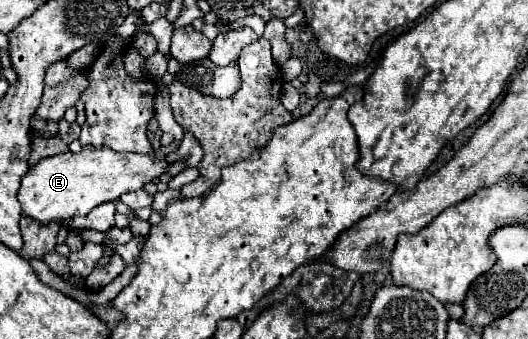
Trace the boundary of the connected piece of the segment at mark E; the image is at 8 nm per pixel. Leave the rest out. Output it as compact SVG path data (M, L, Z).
M84 147L80 153L66 151L42 159L38 165L22 177L18 201L24 215L48 221L64 221L72 215L88 215L94 207L116 201L122 193L138 191L152 179L168 171L168 157L156 157L154 153L116 153L110 147Z

